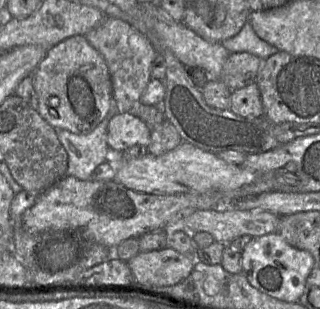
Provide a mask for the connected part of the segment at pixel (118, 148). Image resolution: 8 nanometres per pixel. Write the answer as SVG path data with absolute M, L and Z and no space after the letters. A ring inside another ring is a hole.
M118 112L109 121L107 143L114 154L122 154L134 145L149 146L151 128L129 112Z

